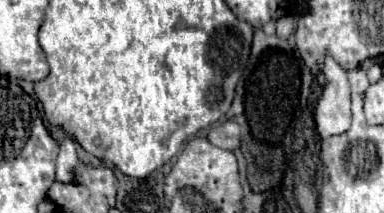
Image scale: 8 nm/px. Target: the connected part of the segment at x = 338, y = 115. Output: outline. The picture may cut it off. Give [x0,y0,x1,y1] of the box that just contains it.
[315,56,351,138]

